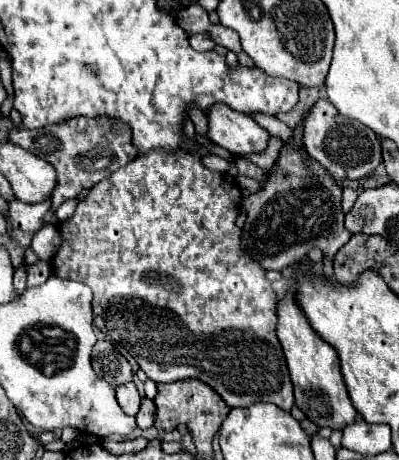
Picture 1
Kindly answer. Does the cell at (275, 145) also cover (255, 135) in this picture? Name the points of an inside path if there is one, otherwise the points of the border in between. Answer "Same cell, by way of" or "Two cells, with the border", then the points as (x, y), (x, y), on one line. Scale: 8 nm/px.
Two cells, with the border (245, 158), (245, 156), (250, 156), (252, 153), (263, 153), (269, 147), (269, 140), (271, 139), (271, 136)

